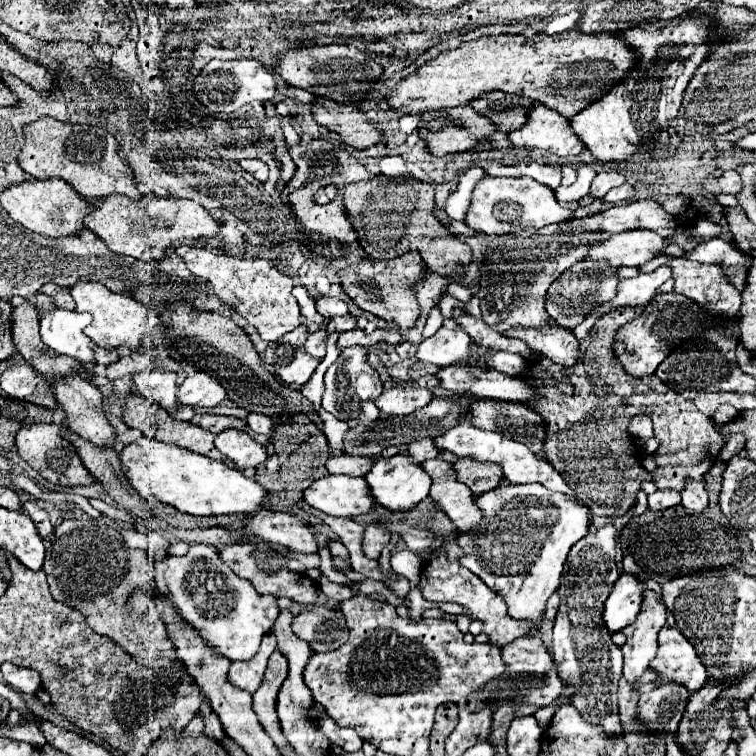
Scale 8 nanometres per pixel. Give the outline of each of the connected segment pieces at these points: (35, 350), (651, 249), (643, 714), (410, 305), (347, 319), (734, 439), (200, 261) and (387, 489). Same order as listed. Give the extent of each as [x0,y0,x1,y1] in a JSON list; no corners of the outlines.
[[12,303,92,381],[588,229,672,267],[638,683,688,733],[340,251,426,331],[328,313,356,331],[718,435,746,461],[176,245,296,341],[364,453,430,511]]

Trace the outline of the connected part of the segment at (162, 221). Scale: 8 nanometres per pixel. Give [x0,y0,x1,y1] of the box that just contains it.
[84,195,220,261]

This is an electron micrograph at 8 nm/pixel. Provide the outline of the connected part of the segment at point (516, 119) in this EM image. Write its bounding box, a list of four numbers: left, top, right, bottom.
[470,91,534,131]

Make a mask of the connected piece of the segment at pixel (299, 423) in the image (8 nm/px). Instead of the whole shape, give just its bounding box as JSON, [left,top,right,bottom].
[256,415,330,507]

